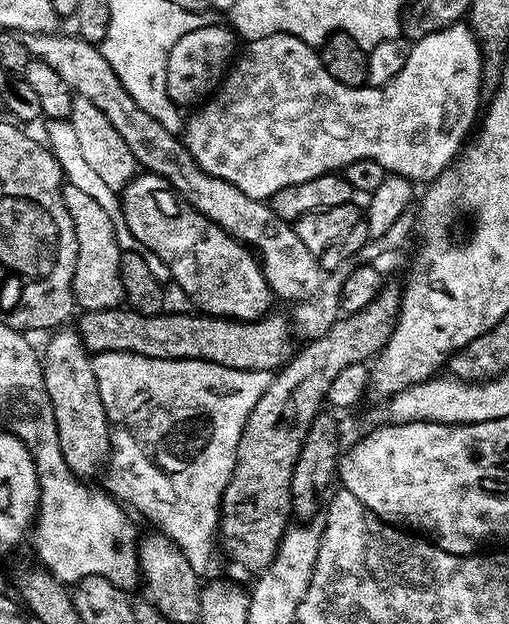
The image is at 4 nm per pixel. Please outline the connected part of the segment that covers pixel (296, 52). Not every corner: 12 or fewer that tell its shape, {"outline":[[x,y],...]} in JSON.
{"outline":[[464,22],[381,88],[283,31],[182,128],[265,202],[359,160],[431,182],[482,108]]}

